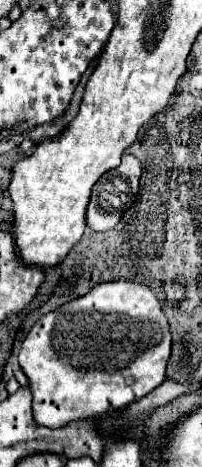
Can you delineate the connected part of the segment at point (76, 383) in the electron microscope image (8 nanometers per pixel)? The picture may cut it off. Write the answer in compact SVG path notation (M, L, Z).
M100 283L86 295L44 315L26 335L18 361L34 395L34 419L38 425L56 429L72 421L100 417L118 411L156 389L164 381L170 357L170 329L158 297L142 283Z

